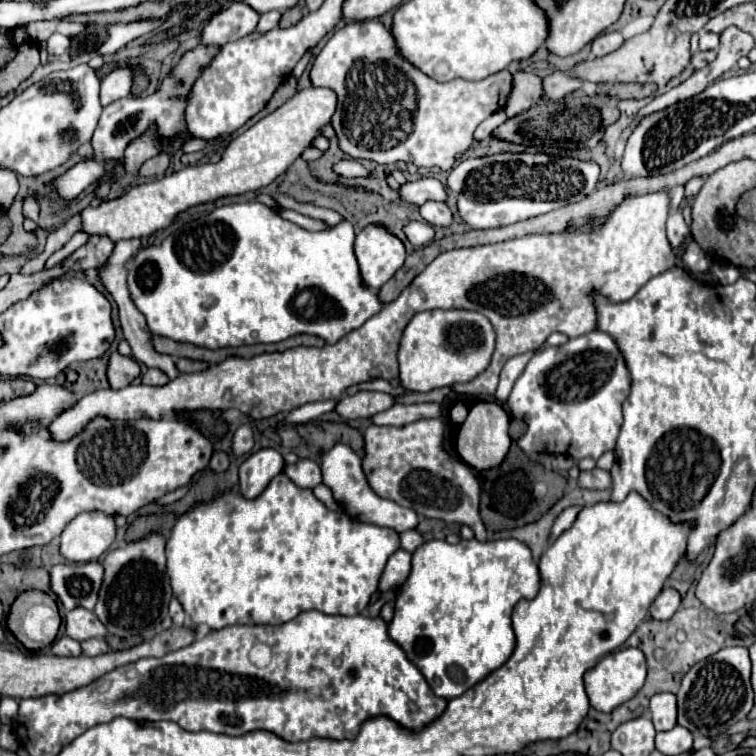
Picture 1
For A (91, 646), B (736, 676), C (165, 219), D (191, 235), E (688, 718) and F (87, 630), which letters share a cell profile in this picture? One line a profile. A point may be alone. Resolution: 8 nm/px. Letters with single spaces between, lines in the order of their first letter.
A
B E
C
D
F

